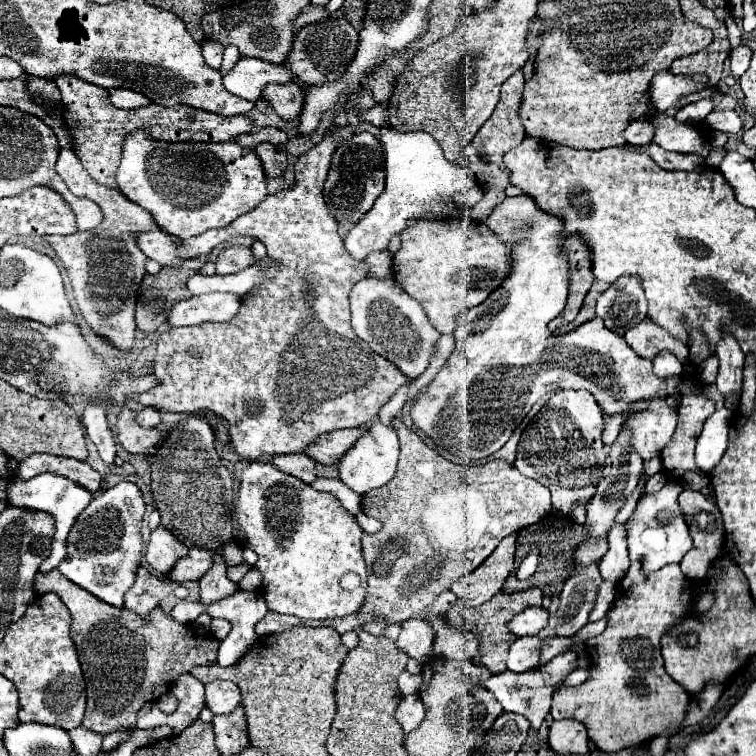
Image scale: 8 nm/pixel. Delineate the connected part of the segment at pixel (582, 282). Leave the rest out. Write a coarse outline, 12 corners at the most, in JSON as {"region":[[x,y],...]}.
{"region":[[577,237],[563,241],[569,257],[569,299],[549,329],[571,323],[593,283],[591,253]]}

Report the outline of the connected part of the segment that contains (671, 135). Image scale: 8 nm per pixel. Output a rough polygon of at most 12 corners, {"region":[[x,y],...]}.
{"region":[[657,113],[655,143],[707,157],[711,147],[673,115]]}

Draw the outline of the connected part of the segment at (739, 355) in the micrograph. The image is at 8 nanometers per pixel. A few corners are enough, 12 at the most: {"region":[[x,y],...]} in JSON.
{"region":[[725,333],[715,347],[717,389],[741,393],[745,353]]}

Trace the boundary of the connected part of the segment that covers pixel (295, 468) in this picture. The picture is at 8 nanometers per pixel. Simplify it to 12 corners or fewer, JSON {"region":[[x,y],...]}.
{"region":[[303,453],[275,455],[273,467],[313,483],[315,461]]}

